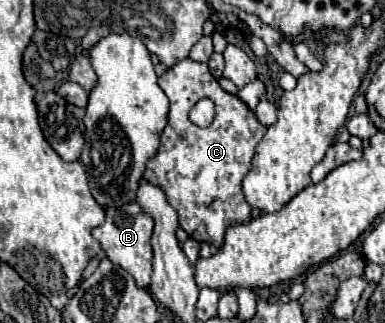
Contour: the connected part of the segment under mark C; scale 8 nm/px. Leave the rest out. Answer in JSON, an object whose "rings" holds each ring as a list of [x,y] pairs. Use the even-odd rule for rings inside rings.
{"rings":[[[187,57],[187,59],[179,61],[177,65],[169,67],[169,71],[159,77],[159,87],[167,93],[167,97],[171,101],[169,121],[161,135],[161,147],[159,147],[157,155],[149,161],[143,179],[149,181],[151,185],[163,189],[169,205],[179,215],[179,225],[187,231],[189,237],[193,237],[199,243],[215,245],[219,249],[223,245],[223,237],[229,227],[251,221],[251,205],[247,203],[247,199],[241,191],[241,181],[251,169],[255,147],[263,139],[267,127],[257,121],[253,111],[237,95],[231,95],[221,89],[219,81],[209,73],[207,63],[197,63]],[[203,97],[209,97],[215,103],[215,119],[209,127],[197,127],[189,121],[191,107]]]}

